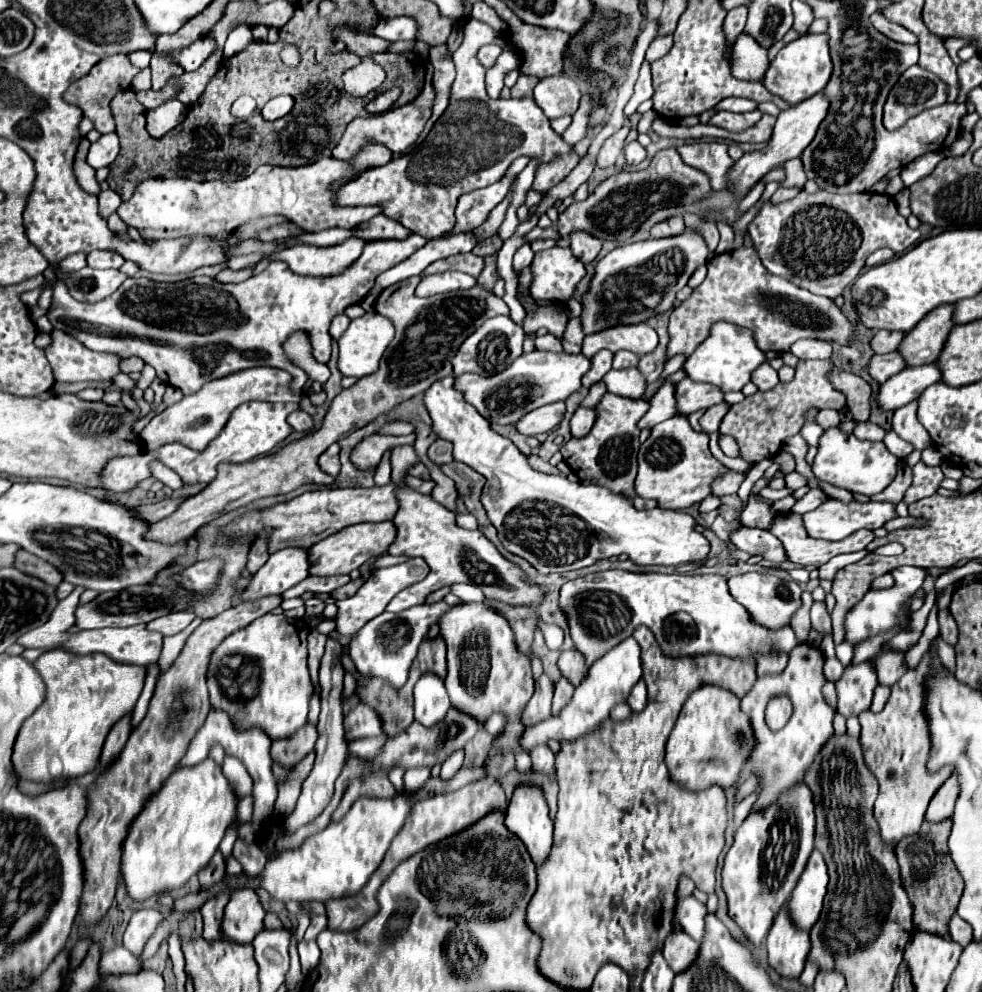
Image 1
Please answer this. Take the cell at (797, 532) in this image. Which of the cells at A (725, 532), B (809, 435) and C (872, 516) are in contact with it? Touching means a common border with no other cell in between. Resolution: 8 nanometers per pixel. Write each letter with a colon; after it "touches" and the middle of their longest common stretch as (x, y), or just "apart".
A: apart
B: apart
C: touches (830, 539)

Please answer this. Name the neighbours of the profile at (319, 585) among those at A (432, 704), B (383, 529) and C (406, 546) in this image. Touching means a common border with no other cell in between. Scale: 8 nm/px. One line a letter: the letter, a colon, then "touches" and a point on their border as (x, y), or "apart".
A: apart
B: touches (328, 576)
C: apart

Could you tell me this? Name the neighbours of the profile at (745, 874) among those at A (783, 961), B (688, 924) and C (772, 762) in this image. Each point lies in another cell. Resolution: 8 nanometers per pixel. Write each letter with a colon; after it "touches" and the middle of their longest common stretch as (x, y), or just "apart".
A: touches (771, 924)
B: apart
C: touches (778, 797)

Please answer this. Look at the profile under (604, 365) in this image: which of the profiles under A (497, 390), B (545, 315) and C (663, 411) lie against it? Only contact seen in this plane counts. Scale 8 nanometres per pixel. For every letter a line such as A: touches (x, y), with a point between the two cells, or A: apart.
A: touches (586, 371)
B: apart
C: apart

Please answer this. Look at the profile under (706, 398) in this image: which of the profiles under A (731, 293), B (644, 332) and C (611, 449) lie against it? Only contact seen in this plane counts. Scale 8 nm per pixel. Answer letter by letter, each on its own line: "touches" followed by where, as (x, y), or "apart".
A: apart
B: apart
C: apart

